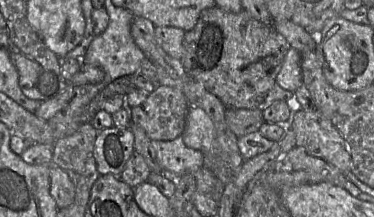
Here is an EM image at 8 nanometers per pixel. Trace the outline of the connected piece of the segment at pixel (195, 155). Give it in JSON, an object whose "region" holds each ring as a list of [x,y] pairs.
{"region":[[[181,136],[170,141],[151,140],[151,146],[156,151],[156,156],[162,170],[168,170],[175,176],[180,176],[185,173],[195,173],[204,166],[204,154],[185,145]]]}

